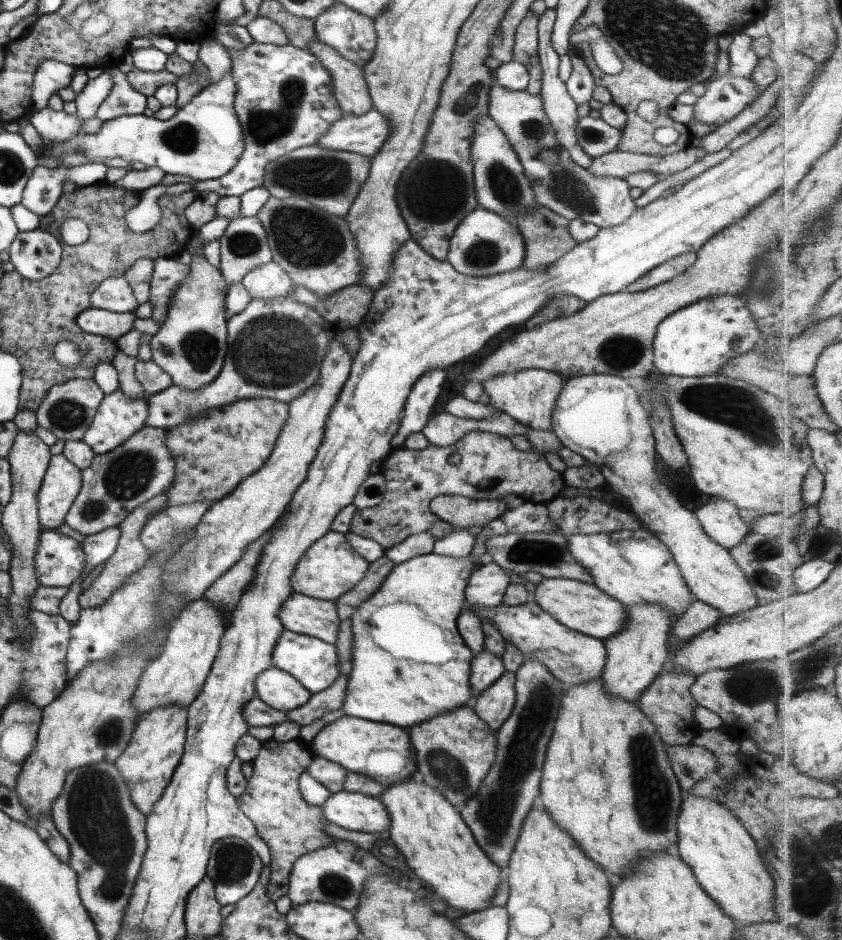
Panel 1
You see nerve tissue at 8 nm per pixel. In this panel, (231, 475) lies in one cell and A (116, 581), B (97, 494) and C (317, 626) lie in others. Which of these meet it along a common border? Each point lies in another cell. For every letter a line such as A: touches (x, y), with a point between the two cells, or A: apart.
A: touches (164, 502)
B: touches (169, 456)
C: apart

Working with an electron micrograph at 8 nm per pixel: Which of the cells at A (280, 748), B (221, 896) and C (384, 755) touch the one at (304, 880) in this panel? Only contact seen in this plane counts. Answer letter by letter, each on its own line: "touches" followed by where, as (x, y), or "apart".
A: touches (298, 857)
B: apart
C: apart

